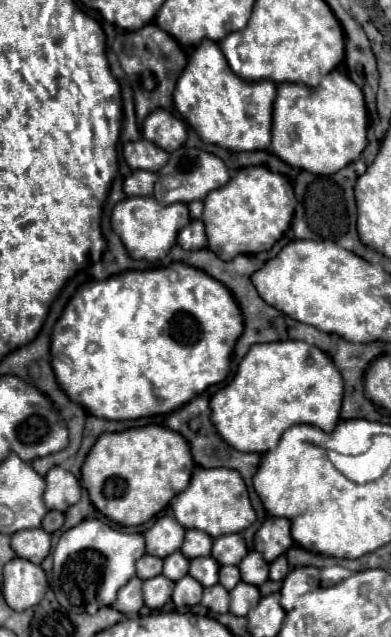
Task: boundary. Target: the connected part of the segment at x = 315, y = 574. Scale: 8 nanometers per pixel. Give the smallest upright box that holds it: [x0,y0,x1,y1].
[280,566,320,610]

